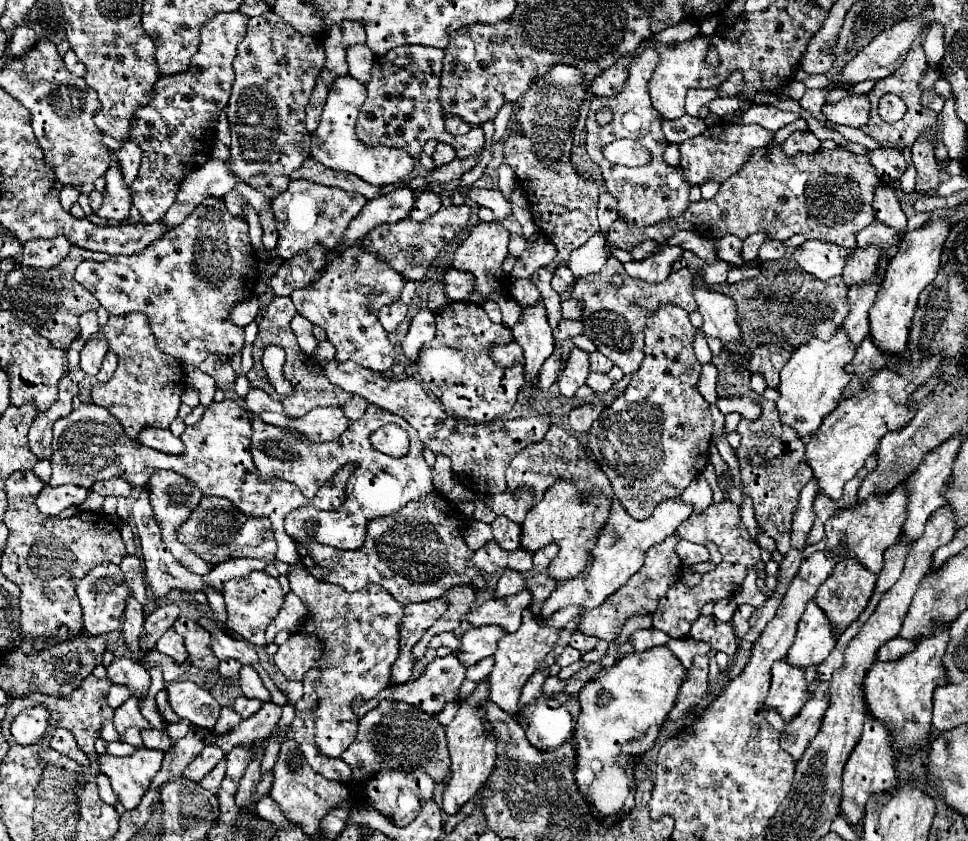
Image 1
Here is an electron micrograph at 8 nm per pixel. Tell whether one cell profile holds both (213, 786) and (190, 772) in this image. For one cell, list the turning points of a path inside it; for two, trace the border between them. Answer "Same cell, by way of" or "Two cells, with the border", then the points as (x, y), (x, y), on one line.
Two cells, with the border (200, 783), (203, 777), (208, 775), (208, 772), (211, 772), (212, 768), (220, 760), (225, 759)

